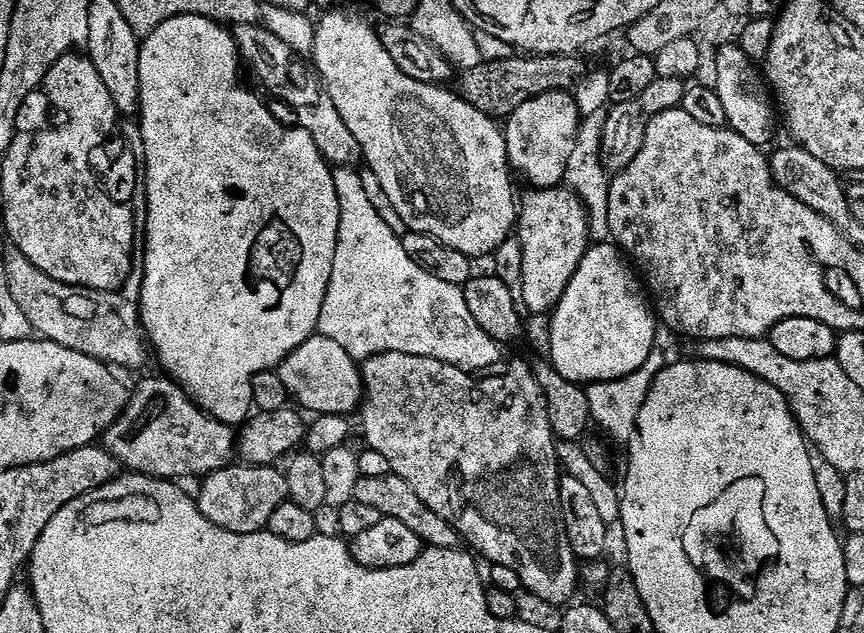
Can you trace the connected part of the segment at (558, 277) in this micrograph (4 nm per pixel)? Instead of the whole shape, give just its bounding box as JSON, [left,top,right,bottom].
[518,186,590,313]

